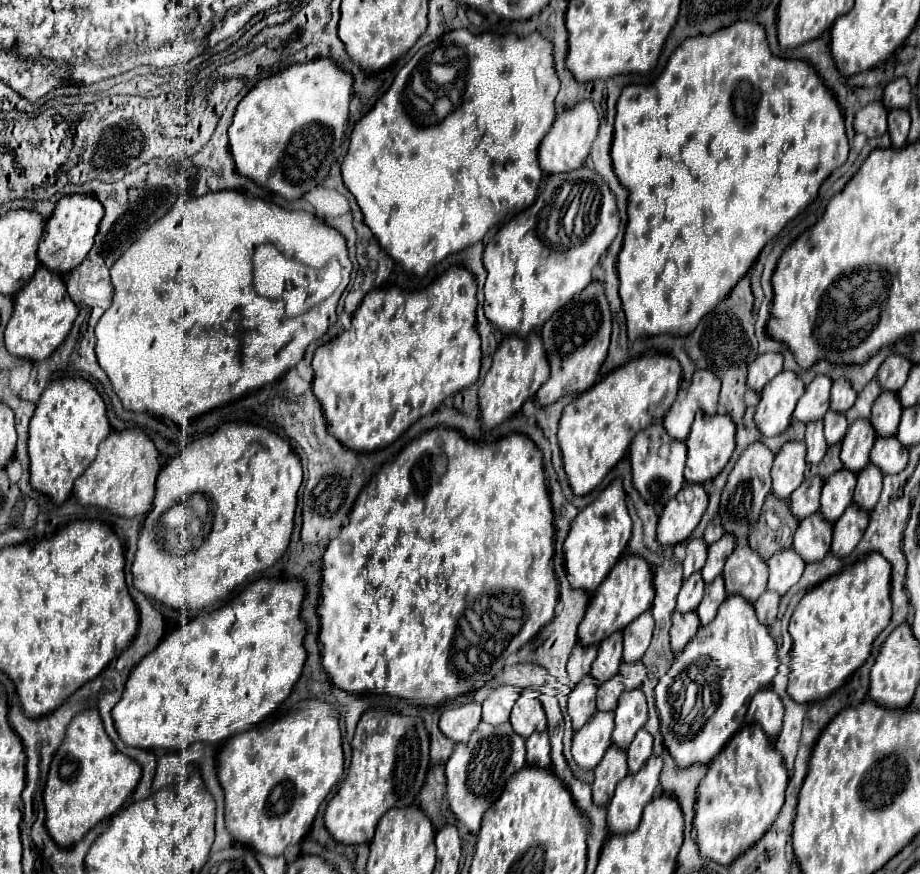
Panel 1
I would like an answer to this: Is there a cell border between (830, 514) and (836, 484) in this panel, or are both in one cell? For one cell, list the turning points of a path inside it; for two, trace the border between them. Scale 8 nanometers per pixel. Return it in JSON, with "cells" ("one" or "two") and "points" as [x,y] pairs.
{"cells":"one","points":[[839,505]]}

